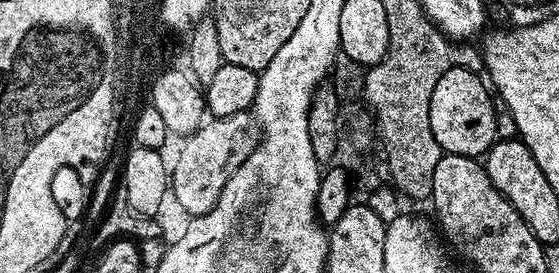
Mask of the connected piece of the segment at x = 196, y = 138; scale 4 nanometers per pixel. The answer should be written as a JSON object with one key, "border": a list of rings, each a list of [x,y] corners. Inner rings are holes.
{"border":[[[252,111],[218,116],[204,121],[201,127],[184,137],[177,161],[171,164],[171,196],[186,212],[186,217],[202,216],[210,212],[223,194],[223,186],[243,166],[245,159],[261,143],[261,125]]]}

